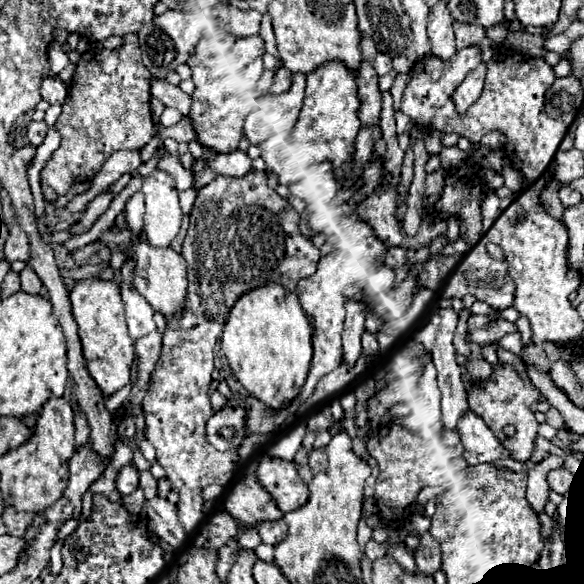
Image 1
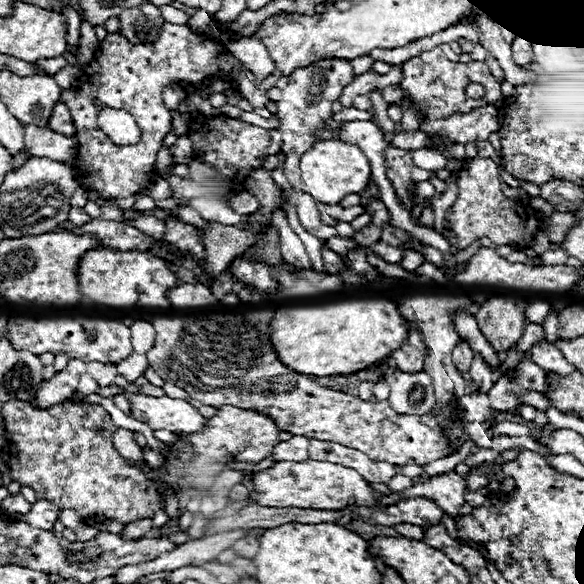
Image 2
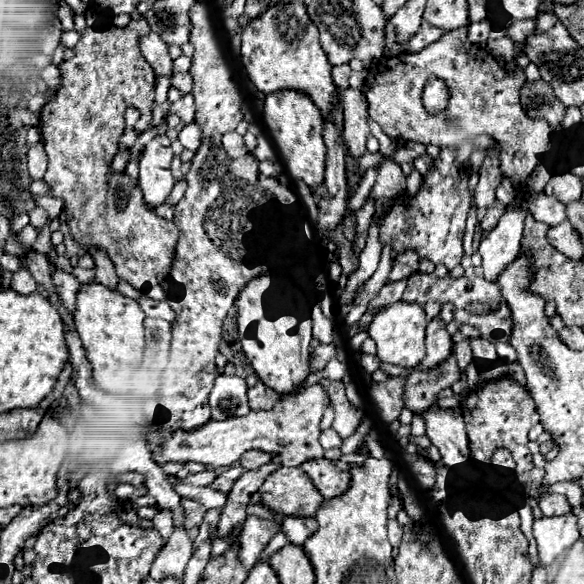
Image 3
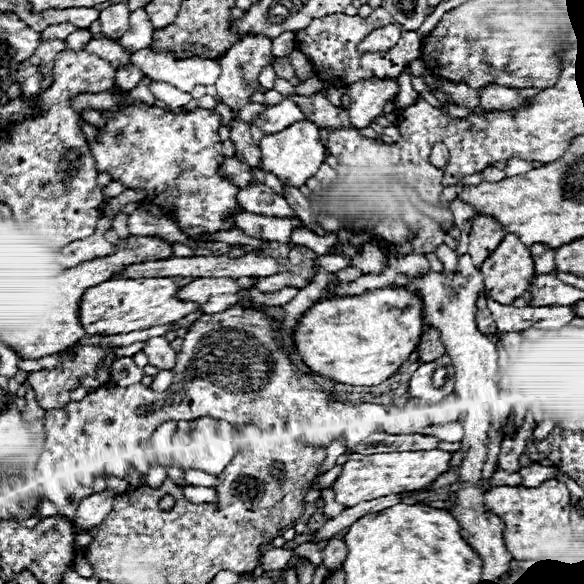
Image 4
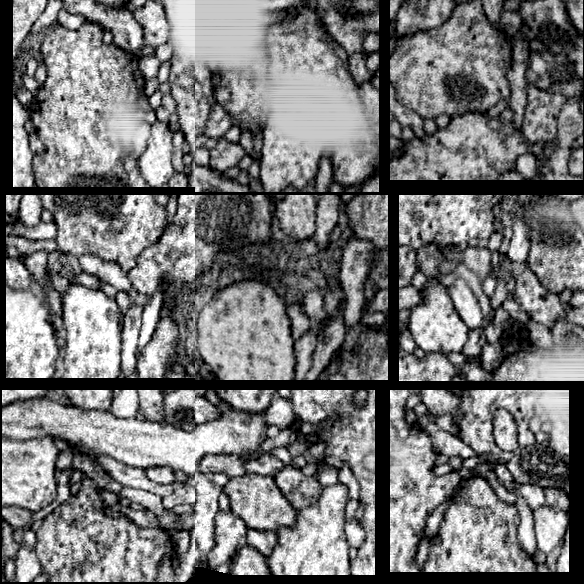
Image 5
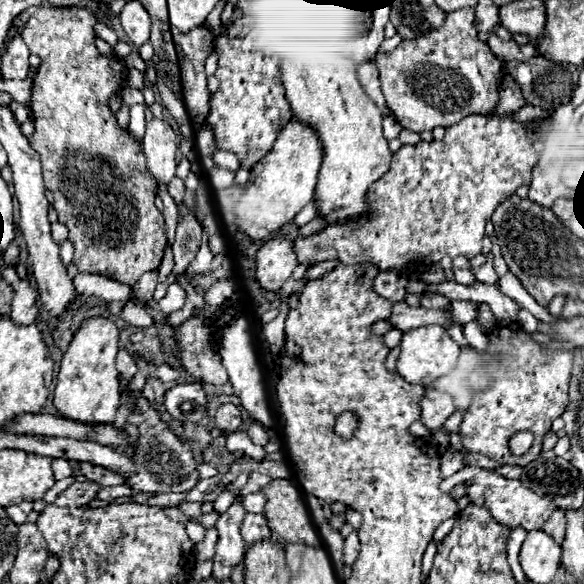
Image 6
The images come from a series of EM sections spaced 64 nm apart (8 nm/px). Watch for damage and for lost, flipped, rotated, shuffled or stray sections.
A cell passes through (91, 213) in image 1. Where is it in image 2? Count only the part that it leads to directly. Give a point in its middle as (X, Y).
(155, 459)

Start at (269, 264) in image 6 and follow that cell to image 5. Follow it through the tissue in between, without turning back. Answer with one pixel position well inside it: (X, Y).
(295, 215)

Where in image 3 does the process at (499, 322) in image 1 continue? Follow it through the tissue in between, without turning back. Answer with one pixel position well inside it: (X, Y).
(419, 388)

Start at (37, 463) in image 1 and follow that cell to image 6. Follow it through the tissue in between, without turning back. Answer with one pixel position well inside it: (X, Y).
(11, 476)

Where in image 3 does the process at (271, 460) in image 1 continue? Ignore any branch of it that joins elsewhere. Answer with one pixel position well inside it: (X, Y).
(331, 481)

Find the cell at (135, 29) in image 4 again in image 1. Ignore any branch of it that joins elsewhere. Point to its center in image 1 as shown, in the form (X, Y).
(570, 198)

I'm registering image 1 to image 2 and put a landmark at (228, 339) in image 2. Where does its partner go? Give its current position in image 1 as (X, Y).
(255, 249)

